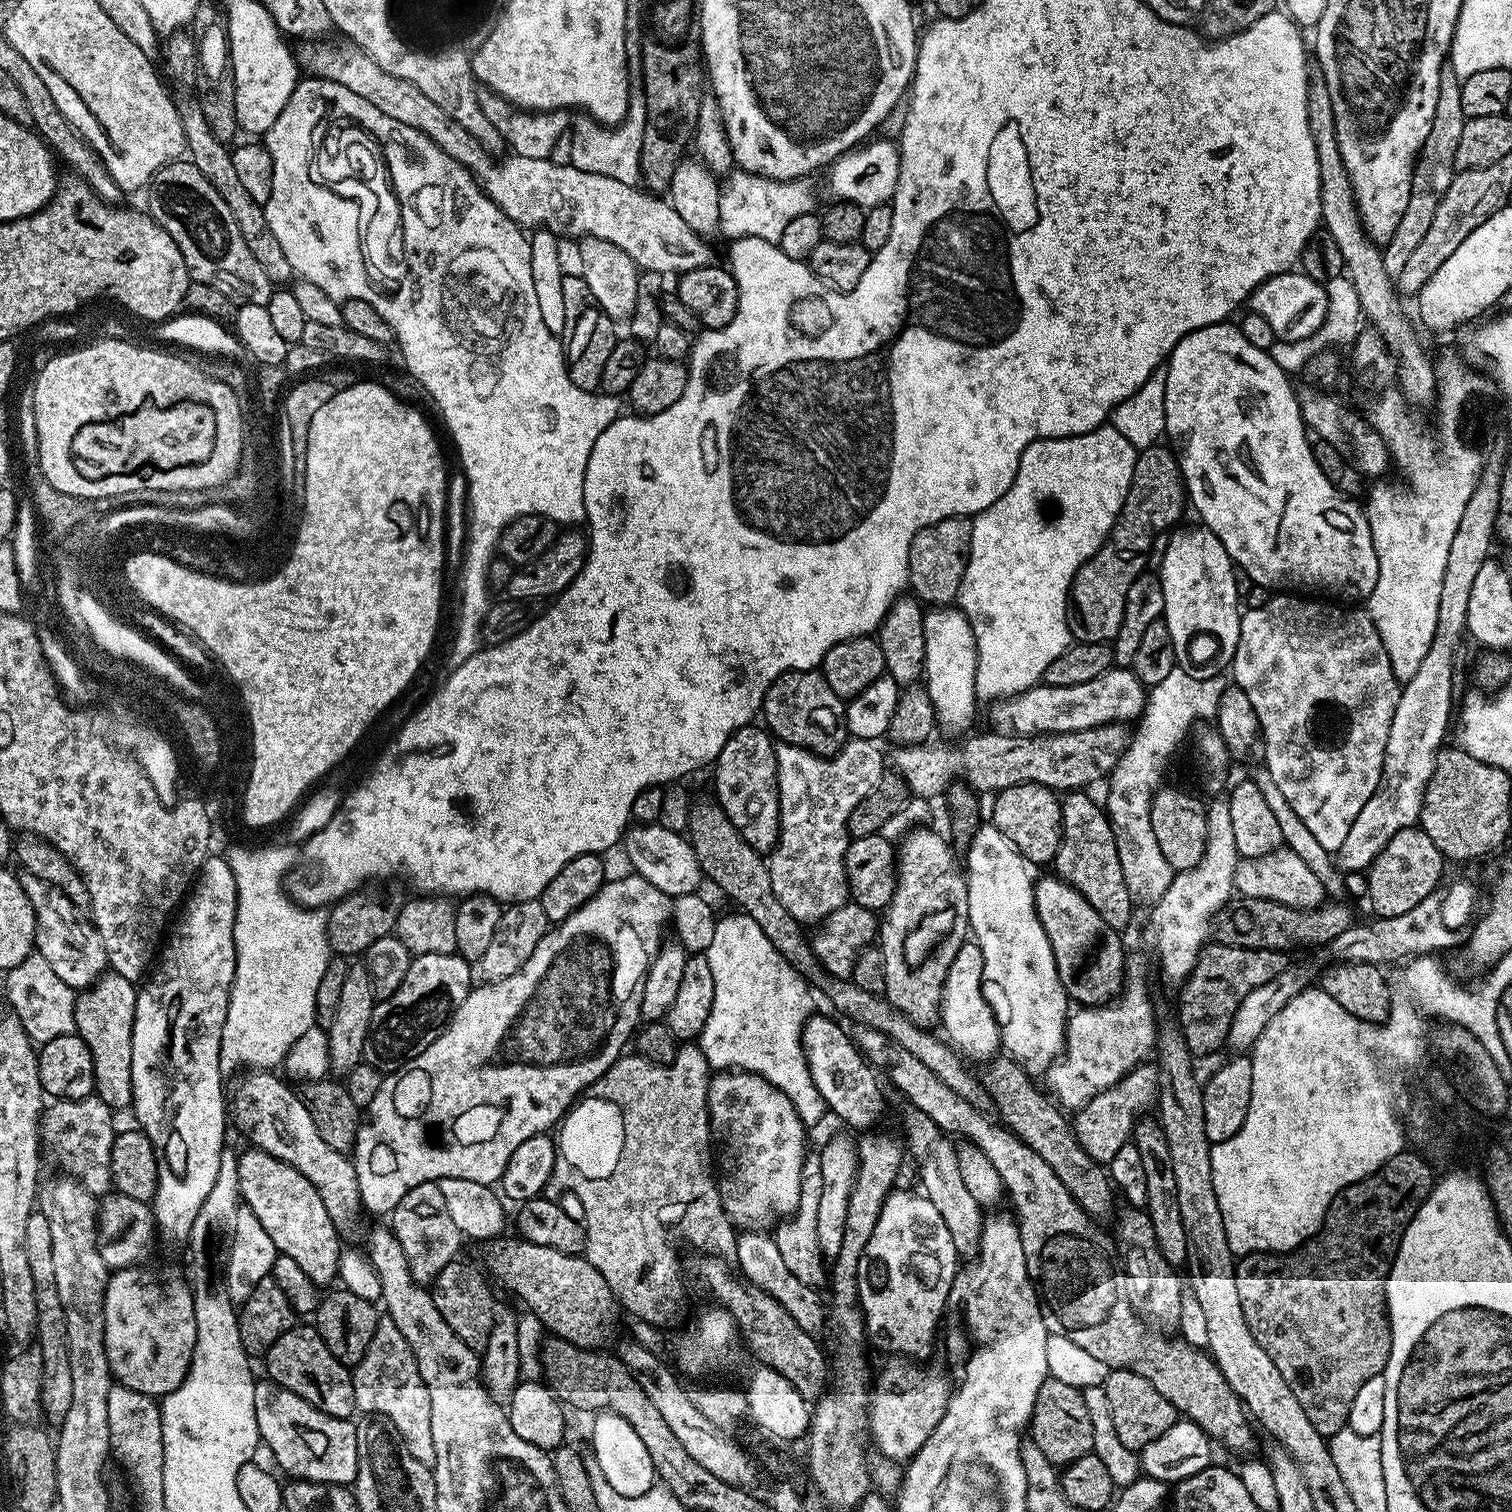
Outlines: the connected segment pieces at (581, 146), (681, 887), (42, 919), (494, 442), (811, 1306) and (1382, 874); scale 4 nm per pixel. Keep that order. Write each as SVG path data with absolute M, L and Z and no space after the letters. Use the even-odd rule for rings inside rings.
M636 86L631 89L628 98L628 112L623 120L615 126L605 126L593 120L591 116L581 115L581 120L571 125L572 145L568 148L567 159L578 170L586 170L590 174L602 174L606 178L618 178L618 182L635 185L640 180L640 155L642 154L642 134L644 123L648 120L648 108L644 104L644 89Z
M658 822L636 824L629 827L622 837L622 849L633 864L635 875L646 878L650 886L662 890L667 896L691 896L702 881L702 873L692 841L674 830L666 830Z
M26 871L19 873L20 885L26 890L26 898L36 911L36 942L35 951L46 962L50 962L50 967L54 969L54 974L66 982L74 990L87 990L105 975L108 968L108 959L106 958L106 946L102 946L102 938L96 932L91 923L76 924L76 920L71 916L71 911L64 912L63 903L56 904L57 897L50 893L50 885L42 882L34 874Z
M304 78L299 81L294 90L294 94L290 94L290 102L286 102L286 106L282 110L282 114L278 114L278 118L274 122L274 126L270 126L270 130L263 133L262 143L268 149L272 165L274 166L274 186L272 193L267 202L264 203L264 213L266 214L266 222L270 222L270 230L274 230L274 238L278 238L279 244L282 246L282 251L285 252L287 260L290 261L293 273L299 279L306 282L314 282L319 289L327 294L328 284L334 280L334 276L342 270L342 266L346 264L346 260L350 258L350 252L354 256L360 256L358 264L368 264L368 270L360 276L354 276L350 282L350 300L361 300L362 302L370 302L370 306L374 306L379 312L384 312L386 308L387 322L391 326L394 333L395 343L401 344L404 347L404 364L412 371L412 376L421 384L422 387L428 388L428 392L432 395L432 400L436 403L438 411L444 415L444 424L448 427L448 432L452 435L452 440L456 443L456 448L460 451L460 464L464 467L464 472L468 475L468 500L472 503L472 521L468 524L468 565L464 568L464 573L460 576L460 637L456 640L456 646L462 654L471 654L478 652L481 649L481 635L480 627L484 621L484 614L488 610L490 603L490 595L488 589L488 567L490 562L497 555L500 542L500 535L508 529L508 524L514 522L523 516L549 516L551 520L555 520L560 526L576 526L582 520L582 485L586 478L586 462L588 461L588 452L594 450L594 442L596 436L602 434L602 430L606 426L610 426L613 420L617 420L622 415L622 408L620 396L610 396L607 394L589 394L586 390L581 388L574 388L570 382L570 374L566 370L566 356L563 351L556 349L558 344L557 337L546 330L546 322L540 321L538 314L538 302L534 298L534 277L530 275L530 246L528 245L529 237L526 235L525 229L521 228L511 220L502 209L493 202L484 189L476 182L475 176L468 171L467 168L450 158L438 145L432 141L427 134L418 131L418 129L403 125L402 122L394 121L393 118L388 118L382 114L381 110L372 106L370 102L366 102L365 98L360 98L354 94L353 91L348 90L346 86L339 85L338 82L322 80L317 78ZM336 108L336 148L332 146L330 140L330 114ZM352 112L356 112L356 116L368 126L368 136L372 136L372 148L376 152L376 170L374 176L366 176L364 174L356 174L352 170L352 174L346 172L344 164L340 160L340 150L338 150L338 116L350 116ZM328 148L328 176L322 172L322 152ZM308 150L316 152L316 162L312 162L312 170L320 170L316 174L306 174L306 162L308 162ZM275 156L282 156L284 160L298 164L304 168L304 172L290 168L286 164L282 164L280 160L273 160ZM378 212L396 212L396 218L390 220L394 222L388 232L376 232L374 224L378 220ZM366 234L372 236L382 236L380 246L378 248L388 248L386 256L392 262L392 268L402 268L402 278L400 272L398 274L386 274L380 268L376 268L376 264L372 262L370 256L370 246L366 246ZM399 296L424 296L424 304L420 300L416 300L412 304L413 314L400 314L400 300Z
M746 1230L737 1235L736 1240L736 1264L740 1266L741 1275L748 1281L759 1286L764 1292L770 1293L775 1301L783 1307L794 1322L807 1333L818 1336L826 1328L828 1312L824 1300L821 1300L819 1292L813 1285L802 1282L794 1277L787 1269L782 1254L778 1251L775 1239L762 1230Z
M1419 826L1402 829L1380 851L1378 858L1366 870L1368 878L1367 899L1372 900L1372 908L1377 917L1394 918L1406 914L1417 906L1428 894L1442 883L1446 858L1430 842L1424 829Z

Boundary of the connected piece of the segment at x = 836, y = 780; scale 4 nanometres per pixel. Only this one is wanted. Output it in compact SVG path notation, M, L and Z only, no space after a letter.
M849 738L840 751L825 756L793 744L776 744L776 781L779 784L780 839L768 858L772 890L780 904L795 919L805 921L810 916L821 917L840 907L847 899L845 887L845 860L850 833L848 822L851 812L875 788L886 771L886 752L875 740Z

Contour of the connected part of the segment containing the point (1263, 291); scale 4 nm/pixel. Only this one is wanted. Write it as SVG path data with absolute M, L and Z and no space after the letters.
M1289 270L1270 277L1255 288L1250 297L1250 305L1260 314L1250 314L1239 321L1240 332L1252 346L1264 351L1269 351L1277 339L1280 331L1289 340L1309 340L1315 336L1316 331L1322 326L1328 309L1328 295L1324 284L1319 280L1304 275L1300 270Z

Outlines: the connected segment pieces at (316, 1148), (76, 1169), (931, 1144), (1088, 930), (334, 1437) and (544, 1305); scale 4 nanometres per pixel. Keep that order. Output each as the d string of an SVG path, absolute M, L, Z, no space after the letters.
M252 1070L247 1073L249 1075L245 1078L244 1081L241 1082L240 1085L236 1088L236 1093L231 1093L230 1096L230 1116L236 1119L236 1124L241 1128L242 1131L245 1132L246 1135L252 1139L251 1143L259 1147L262 1152L269 1152L271 1156L274 1158L278 1158L282 1162L286 1162L290 1166L294 1166L294 1170L298 1170L298 1174L302 1174L306 1178L310 1178L310 1182L314 1186L314 1190L318 1190L318 1198L322 1198L322 1202L326 1205L326 1214L330 1214L330 1218L336 1223L337 1229L345 1230L344 1228L348 1228L352 1223L356 1220L356 1215L361 1215L362 1205L360 1202L360 1191L358 1190L358 1174L356 1173L355 1163L345 1153L339 1152L338 1150L334 1150L334 1146L329 1146L329 1144L322 1138L322 1134L318 1134L318 1126L314 1126L314 1118L312 1117L312 1112L308 1109L307 1104L304 1103L303 1099L298 1095L297 1089L296 1092L291 1083L279 1080L277 1073L275 1071L257 1071Z
M93 1094L85 1100L56 1100L49 1103L43 1109L40 1122L40 1134L45 1145L48 1144L56 1151L56 1156L60 1159L60 1164L65 1168L69 1177L80 1181L80 1185L93 1196L100 1198L113 1191L112 1170L110 1156L112 1154L112 1144L116 1140L117 1129L112 1128L113 1109L106 1106L99 1096Z
M913 1111L911 1115L906 1120L908 1126L906 1144L911 1155L913 1152L920 1162L920 1180L924 1183L923 1195L927 1196L930 1202L934 1202L938 1214L942 1214L942 1222L946 1222L946 1230L950 1230L950 1238L954 1238L957 1257L975 1257L980 1250L980 1235L986 1216L980 1204L974 1202L970 1190L966 1190L962 1182L962 1170L956 1157L957 1145L954 1146L944 1140L945 1133L926 1114Z
M1055 874L1036 880L1034 902L1042 930L1046 930L1046 938L1050 938L1050 946L1054 950L1058 978L1069 997L1075 1003L1077 1000L1080 1006L1099 1006L1116 999L1123 989L1126 975L1121 933L1106 926L1098 910L1094 910L1078 890Z
M267 1378L261 1379L254 1390L254 1414L258 1418L258 1430L263 1447L272 1451L276 1464L289 1477L298 1480L309 1480L312 1484L343 1484L351 1485L356 1478L358 1470L358 1438L356 1425L351 1419L334 1418L298 1398L282 1385L274 1383Z
M523 1238L504 1239L490 1240L483 1245L485 1264L483 1267L490 1273L491 1279L501 1280L528 1307L527 1311L541 1320L543 1327L553 1337L577 1344L580 1348L599 1349L603 1345L600 1343L604 1340L604 1327L607 1326L608 1319L618 1312L618 1301L610 1290L610 1282L606 1282L606 1278L598 1274L598 1270L583 1254L554 1250L550 1246L538 1246Z

